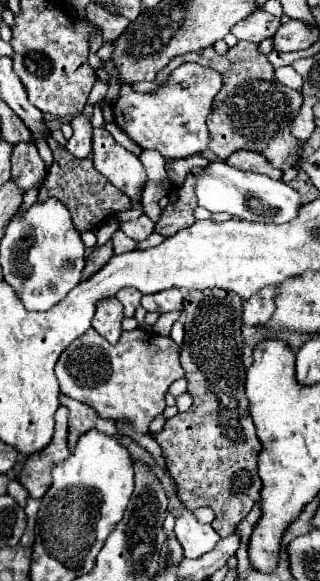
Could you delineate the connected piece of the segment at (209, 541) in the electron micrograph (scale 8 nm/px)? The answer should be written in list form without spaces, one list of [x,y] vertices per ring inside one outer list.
[[[183,508],[183,516],[177,516],[175,536],[183,546],[185,558],[199,558],[201,554],[213,550],[221,536],[211,528],[211,524],[199,524],[193,512]]]

